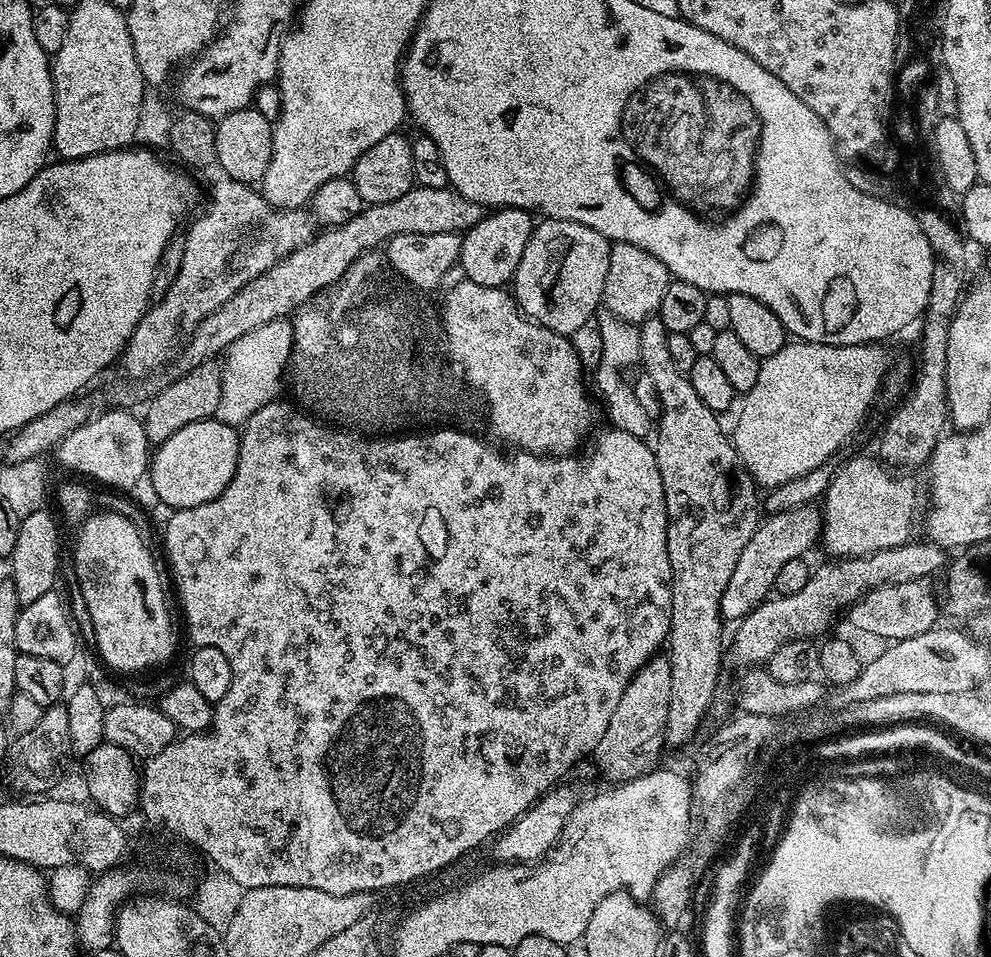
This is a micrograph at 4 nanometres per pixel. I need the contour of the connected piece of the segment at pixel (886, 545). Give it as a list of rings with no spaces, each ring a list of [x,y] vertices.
[[[856,456],[832,473],[830,486],[822,497],[822,544],[824,540],[829,557],[865,556],[878,550],[890,550],[909,543],[913,539],[912,531],[921,527],[926,515],[925,485],[912,477],[915,475],[901,474],[872,456]]]

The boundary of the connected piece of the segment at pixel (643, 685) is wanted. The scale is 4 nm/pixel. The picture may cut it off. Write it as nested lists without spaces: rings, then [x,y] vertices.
[[[656,654],[633,674],[626,690],[622,690],[622,698],[618,706],[614,706],[614,714],[610,714],[606,734],[602,734],[591,754],[591,759],[596,760],[597,770],[608,782],[633,780],[661,767],[660,755],[666,751],[664,731],[669,714],[670,662],[667,655]]]

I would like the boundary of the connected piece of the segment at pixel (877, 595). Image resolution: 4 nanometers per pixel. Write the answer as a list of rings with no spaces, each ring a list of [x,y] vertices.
[[[928,580],[914,582],[898,582],[894,586],[882,586],[878,590],[870,590],[847,609],[846,617],[860,632],[868,636],[877,636],[883,642],[895,642],[906,638],[915,638],[918,634],[926,634],[926,630],[937,627],[941,619],[942,608],[938,596],[932,593]]]

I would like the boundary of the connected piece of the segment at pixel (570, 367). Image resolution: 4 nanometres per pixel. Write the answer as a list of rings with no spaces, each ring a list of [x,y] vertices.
[[[461,279],[459,283],[445,294],[444,308],[442,304],[442,334],[446,352],[451,361],[453,358],[464,367],[467,385],[473,389],[478,388],[488,398],[488,416],[492,432],[497,436],[495,439],[505,440],[506,443],[513,444],[513,449],[522,452],[546,456],[575,453],[576,447],[584,439],[589,439],[593,428],[592,400],[584,385],[586,369],[581,364],[571,339],[529,320],[521,312],[515,295],[507,287],[478,286],[478,282],[465,279]]]

